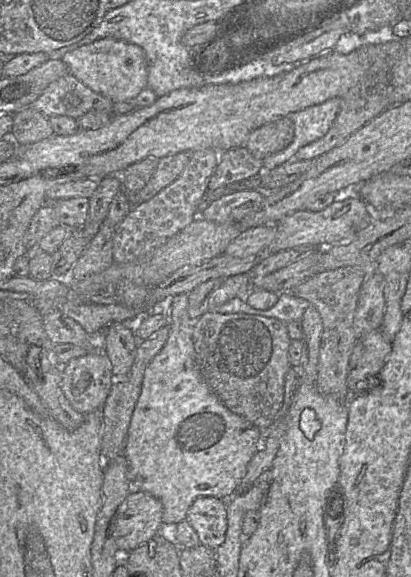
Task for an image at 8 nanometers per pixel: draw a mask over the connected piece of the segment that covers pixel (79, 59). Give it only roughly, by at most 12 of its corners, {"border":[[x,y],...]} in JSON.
{"border":[[103,38],[66,53],[68,71],[113,103],[147,87],[138,45]]}

